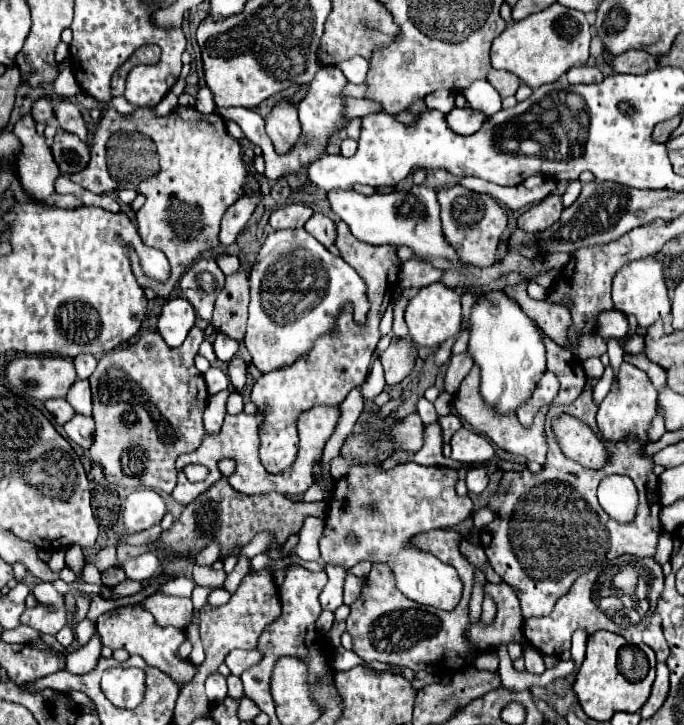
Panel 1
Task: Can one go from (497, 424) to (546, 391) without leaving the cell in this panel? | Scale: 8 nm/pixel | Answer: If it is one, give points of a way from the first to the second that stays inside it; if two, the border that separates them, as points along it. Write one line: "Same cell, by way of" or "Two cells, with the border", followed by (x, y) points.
Two cells, with the border (516, 414), (517, 418), (519, 419), (519, 422), (524, 427), (531, 427), (534, 417), (538, 414), (538, 411), (541, 410), (543, 406), (548, 407)

